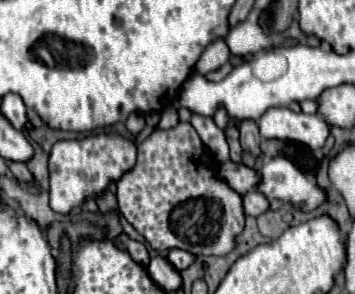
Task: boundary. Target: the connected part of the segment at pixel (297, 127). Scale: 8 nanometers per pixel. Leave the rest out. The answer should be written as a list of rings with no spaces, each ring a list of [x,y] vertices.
[[[270,108],[260,118],[258,126],[264,138],[300,142],[312,150],[322,148],[330,134],[328,124],[320,116],[292,112],[290,108]]]

